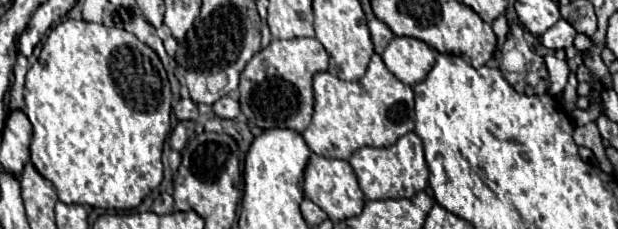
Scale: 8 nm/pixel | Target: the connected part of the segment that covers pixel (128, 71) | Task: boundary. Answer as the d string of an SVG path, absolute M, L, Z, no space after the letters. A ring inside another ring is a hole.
M67 18L65 22L57 24L51 34L47 36L47 42L41 50L39 60L31 66L27 72L27 82L25 82L25 110L23 110L31 124L33 124L33 140L31 140L31 162L39 170L39 174L47 180L53 182L57 188L59 200L65 204L89 204L95 208L115 208L115 210L131 210L141 204L141 200L161 184L163 180L163 164L161 164L161 152L165 138L171 130L169 124L169 114L171 114L171 88L169 80L165 74L163 64L159 62L157 54L139 42L133 34L121 28L107 28L103 24L93 24L85 20L71 20Z

